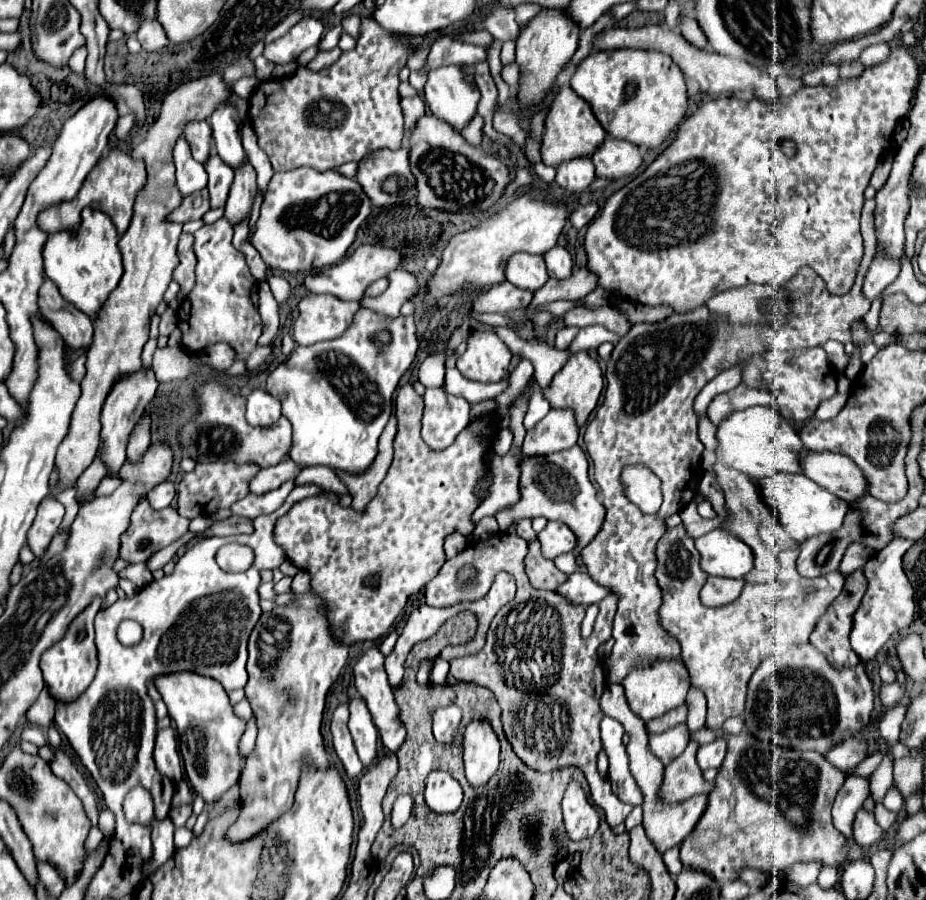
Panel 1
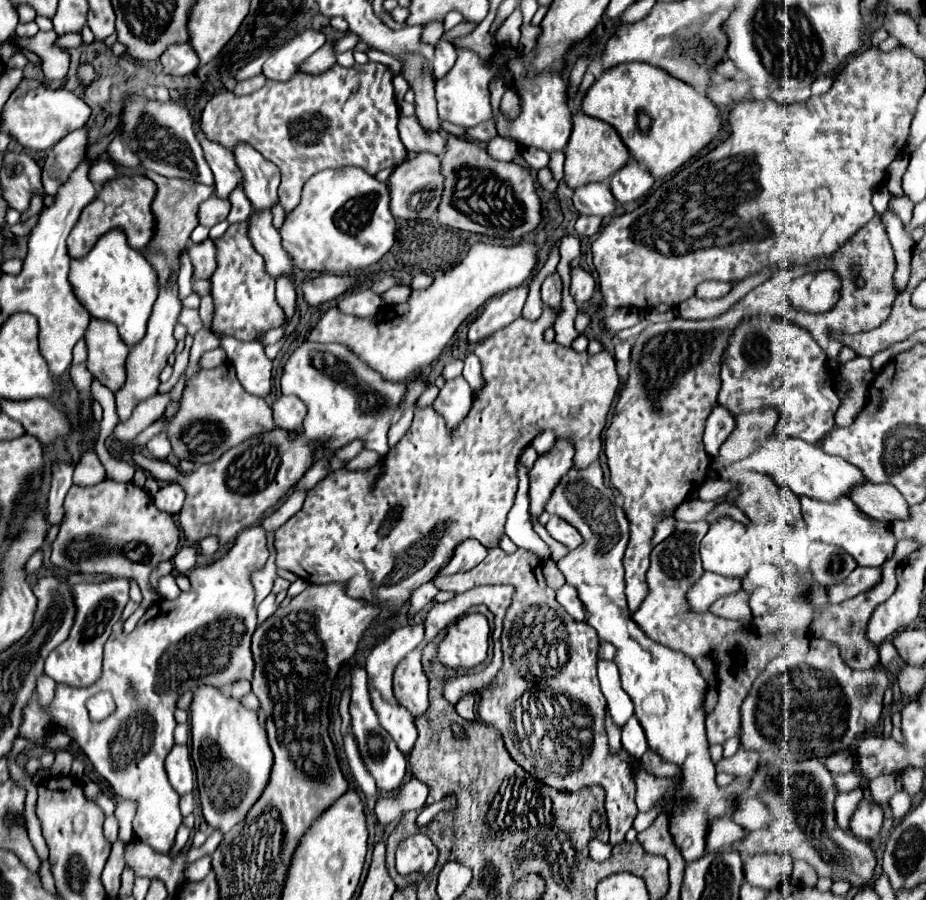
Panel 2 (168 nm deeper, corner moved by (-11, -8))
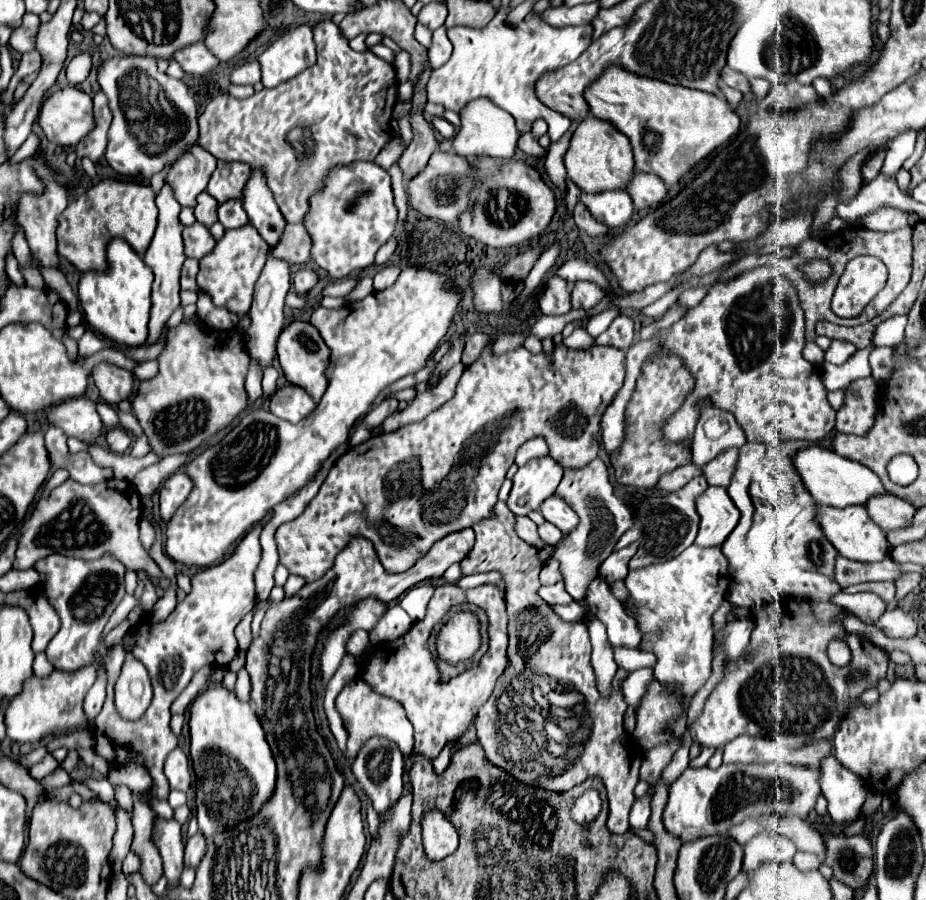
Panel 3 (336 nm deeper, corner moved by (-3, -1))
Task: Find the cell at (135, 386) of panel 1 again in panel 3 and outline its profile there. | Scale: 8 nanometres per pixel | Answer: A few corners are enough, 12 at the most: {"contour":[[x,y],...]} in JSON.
{"contour":[[168,182],[152,244],[142,256],[154,272],[148,342],[180,306],[182,206]]}

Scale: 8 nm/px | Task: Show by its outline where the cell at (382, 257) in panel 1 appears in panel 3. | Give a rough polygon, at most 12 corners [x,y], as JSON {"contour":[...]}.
{"contour":[[300,268],[294,274],[298,294],[308,294],[318,278],[310,268]]}

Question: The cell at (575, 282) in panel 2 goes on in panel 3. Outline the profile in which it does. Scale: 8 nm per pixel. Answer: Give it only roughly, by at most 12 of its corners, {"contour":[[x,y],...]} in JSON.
{"contour":[[598,284],[572,286],[574,310],[592,310],[604,298]]}

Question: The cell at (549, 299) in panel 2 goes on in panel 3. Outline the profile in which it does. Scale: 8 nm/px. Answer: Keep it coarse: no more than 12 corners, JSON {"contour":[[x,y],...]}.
{"contour":[[548,278],[538,298],[542,314],[572,310],[568,282]]}

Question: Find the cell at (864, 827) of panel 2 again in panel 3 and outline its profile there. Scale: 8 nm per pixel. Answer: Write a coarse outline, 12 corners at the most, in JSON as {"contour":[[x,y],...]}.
{"contour":[[830,754],[820,790],[832,821],[859,816],[868,784]]}

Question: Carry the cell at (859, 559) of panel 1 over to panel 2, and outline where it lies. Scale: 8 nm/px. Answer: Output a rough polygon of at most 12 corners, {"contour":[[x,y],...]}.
{"contour":[[800,497],[812,541],[832,543],[860,567],[894,553],[888,523],[848,497]]}

